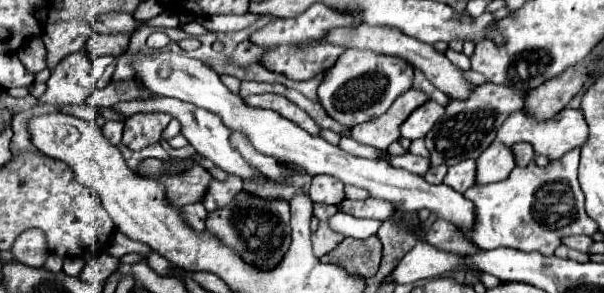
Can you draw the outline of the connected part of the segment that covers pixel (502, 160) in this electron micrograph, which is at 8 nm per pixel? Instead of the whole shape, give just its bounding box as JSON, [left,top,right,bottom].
[476,140,516,184]

